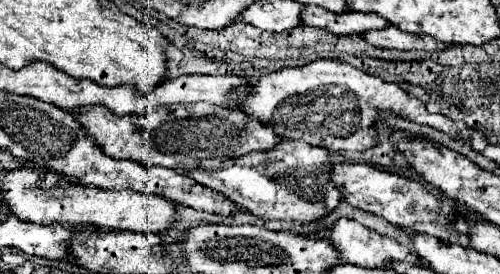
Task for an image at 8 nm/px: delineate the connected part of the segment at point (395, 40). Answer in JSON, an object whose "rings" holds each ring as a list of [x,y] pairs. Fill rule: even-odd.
{"rings":[[[385,28],[385,30],[373,30],[363,34],[369,44],[377,48],[395,48],[395,50],[425,50],[425,52],[439,52],[447,50],[447,44],[441,44],[429,36],[413,36],[409,32],[401,32],[399,28]]]}

